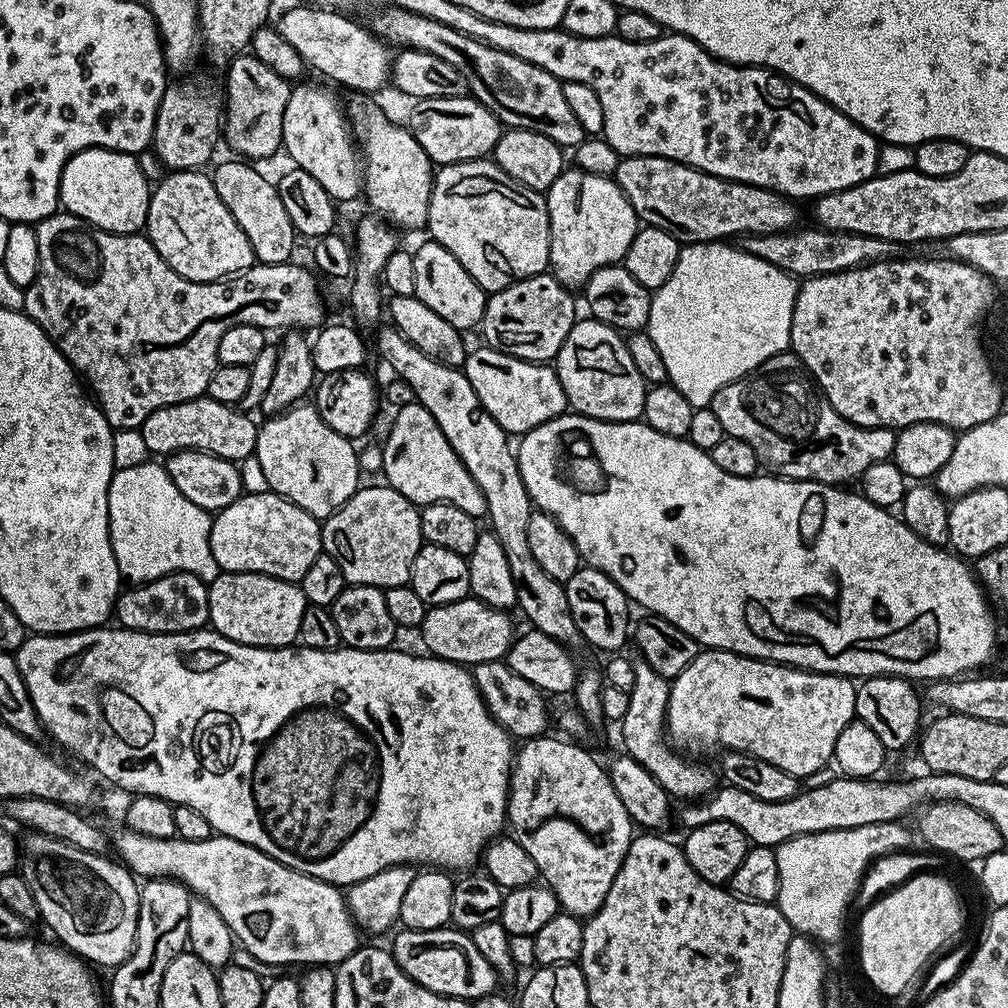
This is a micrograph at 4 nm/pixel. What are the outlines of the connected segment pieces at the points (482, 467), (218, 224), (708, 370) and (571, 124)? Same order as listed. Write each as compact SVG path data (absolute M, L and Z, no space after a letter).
M380 326L375 329L376 348L384 355L384 360L393 368L395 379L406 382L412 387L415 403L426 406L434 414L434 422L442 426L446 442L454 446L454 454L462 458L462 466L470 470L470 478L478 482L478 490L486 498L486 520L490 531L502 542L510 575L514 578L516 608L524 611L531 627L569 650L581 647L582 641L578 626L574 626L574 614L570 614L570 602L566 602L566 590L561 581L550 578L542 566L538 566L534 553L530 550L527 528L534 505L522 482L520 467L516 461L513 445L508 445L509 433L478 402L474 386L464 377L460 368L451 368L418 350L395 326Z
M204 170L169 171L151 189L146 235L171 268L182 274L182 278L199 284L223 281L257 263L250 241L242 234L242 226L234 222L234 214L226 210L222 198L218 198L218 190L214 190L211 175Z
M728 242L684 244L674 266L674 274L652 292L652 305L647 334L658 346L662 362L666 362L669 381L679 390L692 409L707 408L714 394L730 382L750 374L762 362L774 358L779 352L789 351L792 339L790 326L794 314L797 281L787 272L754 258L743 247L731 248Z
M386 6L373 18L370 28L389 45L400 44L401 49L416 48L419 52L442 58L442 62L450 62L464 80L472 99L486 106L486 110L497 116L505 129L521 128L546 134L550 142L565 150L575 149L586 138L582 122L574 118L566 102L563 83L546 70L530 62L522 62L522 58L514 58L514 54L506 50L496 50L494 46L483 44L458 30L450 30L450 26L442 26L442 22L422 18L402 8Z

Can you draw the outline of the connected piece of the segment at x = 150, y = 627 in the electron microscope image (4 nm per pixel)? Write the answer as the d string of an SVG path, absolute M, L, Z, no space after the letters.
M171 572L147 584L121 591L116 598L114 620L131 632L194 632L203 629L208 619L208 584L189 572Z

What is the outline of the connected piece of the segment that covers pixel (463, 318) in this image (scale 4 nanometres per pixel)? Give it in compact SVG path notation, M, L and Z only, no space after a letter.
M431 238L425 239L425 241L420 249L412 252L416 297L422 302L426 302L426 306L430 306L430 310L434 310L434 314L446 318L446 322L450 322L450 326L461 330L472 328L475 324L477 327L484 318L486 303L484 289L478 286L478 282L474 282L474 278L470 278L470 274L462 266L462 262L458 262L458 258L454 258L454 254L450 254L450 250L446 250L446 246L437 244Z

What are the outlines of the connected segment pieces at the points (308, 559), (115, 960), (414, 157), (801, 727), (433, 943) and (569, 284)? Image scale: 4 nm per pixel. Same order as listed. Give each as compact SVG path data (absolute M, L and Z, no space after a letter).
M269 490L241 494L230 506L215 513L210 530L214 562L225 572L257 572L279 580L299 582L322 551L321 521L286 498Z
M32 832L24 844L22 840L22 859L18 864L19 875L30 886L34 902L38 902L42 924L69 953L89 965L101 964L105 970L117 968L132 953L140 901L137 877L115 859L108 859L107 855L83 852Z
M352 94L349 97L348 104L346 100L346 115L350 121L353 137L362 149L362 192L365 197L368 195L368 204L372 207L369 209L397 229L423 229L428 223L428 207L432 197L432 181L434 179L432 159L426 154L426 150L422 150L422 146L418 146L418 142L407 127L403 123L395 124L372 101L375 99L364 94Z
M702 650L671 681L671 686L666 732L673 745L681 749L696 748L699 744L712 748L720 743L721 749L757 756L797 778L829 767L838 734L856 719L857 685L849 677L808 672L805 668L758 660L755 656L740 656L737 652Z
M445 926L434 930L404 928L396 934L390 943L392 957L403 972L418 982L418 986L426 986L426 990L434 990L439 996L453 996L469 1002L497 991L498 977L494 966L486 962L486 957L478 951L478 946L474 946L467 931Z
M575 166L569 167L550 186L546 193L548 201L548 217L550 218L550 265L551 275L569 290L583 289L584 283L600 268L611 264L620 264L626 250L630 250L630 242L634 242L634 234L638 227L636 211L616 185L615 179L599 176L593 172L583 172Z

